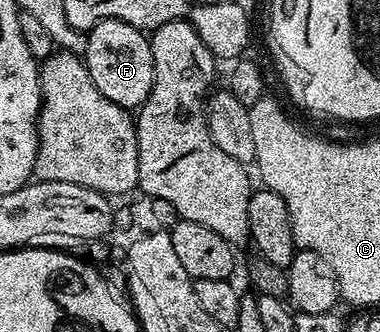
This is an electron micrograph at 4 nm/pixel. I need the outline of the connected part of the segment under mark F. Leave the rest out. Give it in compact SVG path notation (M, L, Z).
M101 18L92 30L86 31L86 35L85 61L93 84L97 84L100 92L109 96L113 104L125 107L128 112L142 106L153 88L155 75L150 37L133 24L125 24L116 18Z

